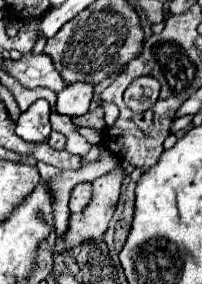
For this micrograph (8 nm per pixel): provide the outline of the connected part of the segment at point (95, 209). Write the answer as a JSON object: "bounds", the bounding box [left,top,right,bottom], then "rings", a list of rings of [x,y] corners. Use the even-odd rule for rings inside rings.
{"bounds":[53,168,123,254],"rings":[[[121,168],[91,182],[93,184],[91,202],[87,204],[87,208],[83,212],[69,216],[67,232],[55,240],[53,252],[61,254],[73,246],[83,244],[83,242],[101,240],[101,236],[107,232],[109,220],[111,220],[115,204],[119,200],[121,182],[123,182]]]}

